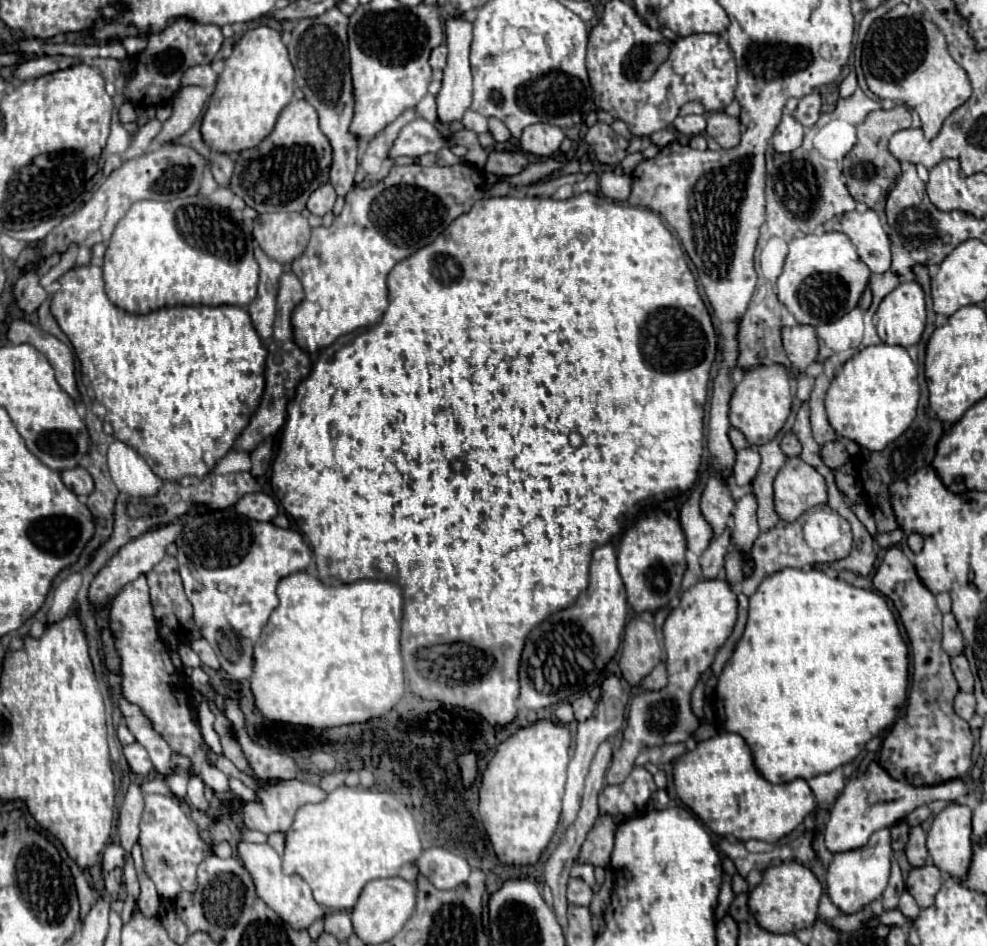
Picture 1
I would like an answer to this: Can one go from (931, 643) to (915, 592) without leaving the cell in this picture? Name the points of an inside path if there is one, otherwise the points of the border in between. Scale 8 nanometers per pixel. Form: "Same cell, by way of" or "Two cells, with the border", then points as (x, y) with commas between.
Same cell, by way of (927, 617)

